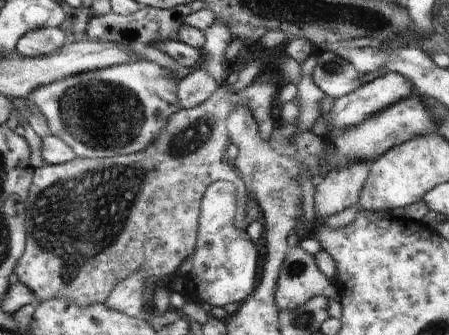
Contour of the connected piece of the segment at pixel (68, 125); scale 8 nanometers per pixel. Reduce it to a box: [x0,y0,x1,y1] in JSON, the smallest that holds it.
[29,60,182,157]

